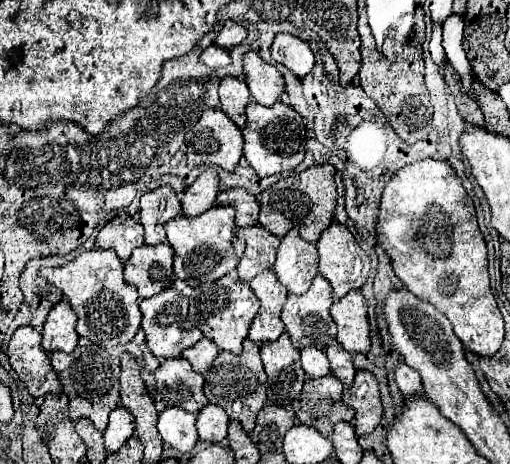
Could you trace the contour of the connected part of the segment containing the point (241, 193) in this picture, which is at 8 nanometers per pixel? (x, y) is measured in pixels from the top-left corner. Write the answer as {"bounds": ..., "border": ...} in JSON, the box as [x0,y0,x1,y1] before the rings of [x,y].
{"bounds":[216,188,260,226],"border":[[[232,188],[232,190],[222,190],[216,196],[218,206],[232,206],[236,210],[236,226],[254,226],[258,222],[258,212],[260,206],[256,198],[246,192],[244,188]]]}

